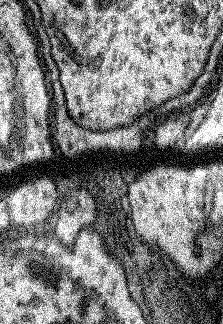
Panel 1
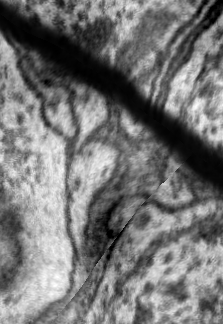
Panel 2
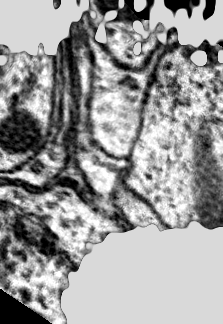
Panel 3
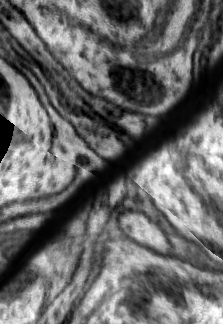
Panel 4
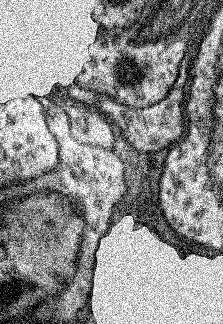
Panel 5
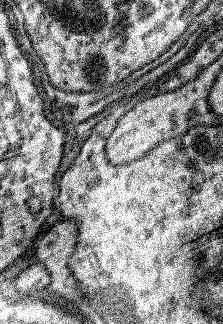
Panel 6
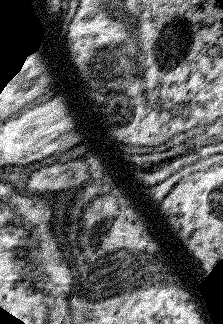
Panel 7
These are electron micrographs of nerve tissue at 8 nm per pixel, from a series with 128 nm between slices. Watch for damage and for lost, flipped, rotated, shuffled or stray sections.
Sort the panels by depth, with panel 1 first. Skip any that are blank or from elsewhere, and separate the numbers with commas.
1, 2, 5, 4, 7, 3, 6

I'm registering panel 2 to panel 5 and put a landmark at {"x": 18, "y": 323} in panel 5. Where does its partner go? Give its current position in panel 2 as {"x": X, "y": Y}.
{"x": 11, "y": 318}

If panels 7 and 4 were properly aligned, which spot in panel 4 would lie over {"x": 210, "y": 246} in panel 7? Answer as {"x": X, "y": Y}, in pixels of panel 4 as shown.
{"x": 4, "y": 174}

